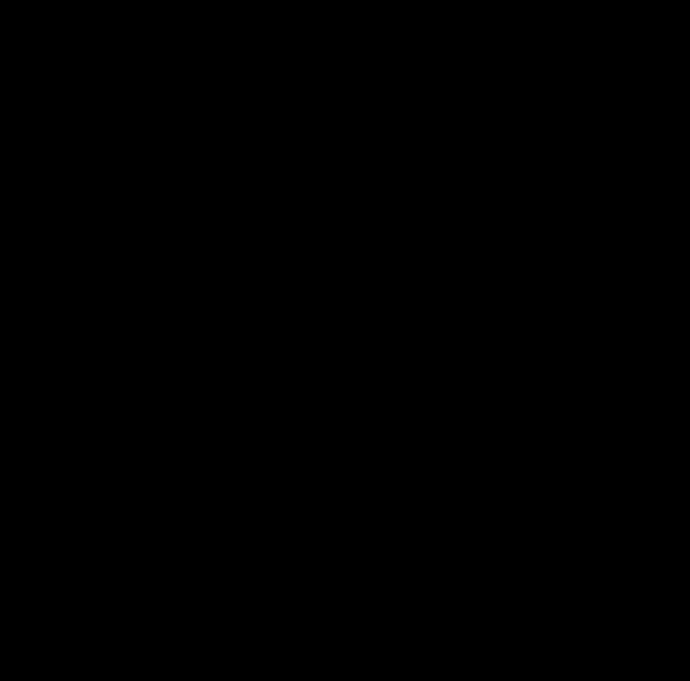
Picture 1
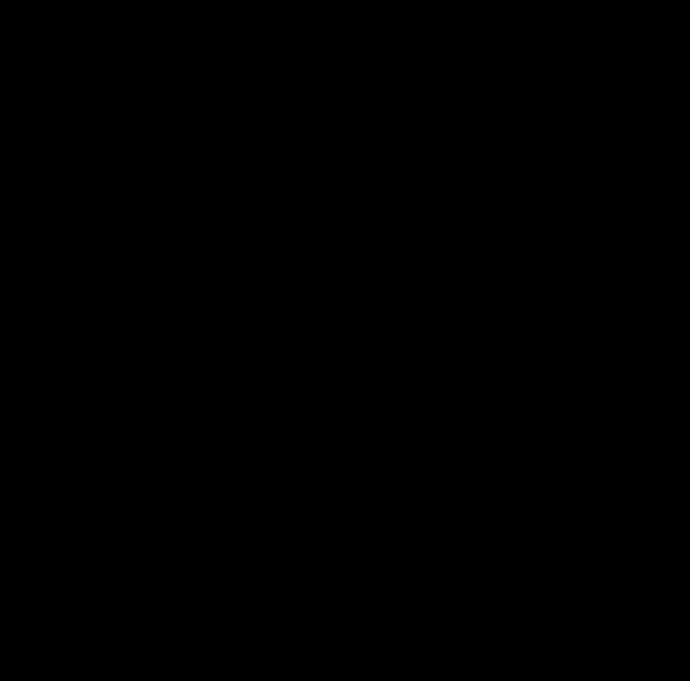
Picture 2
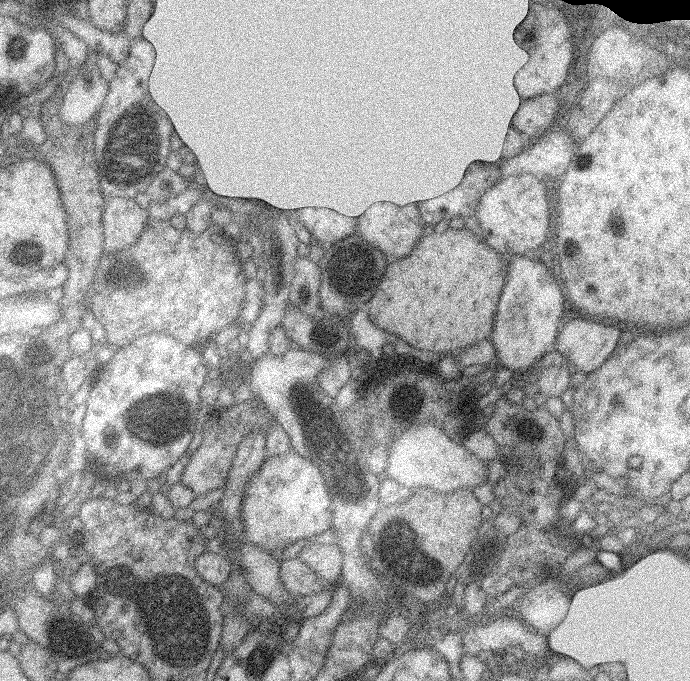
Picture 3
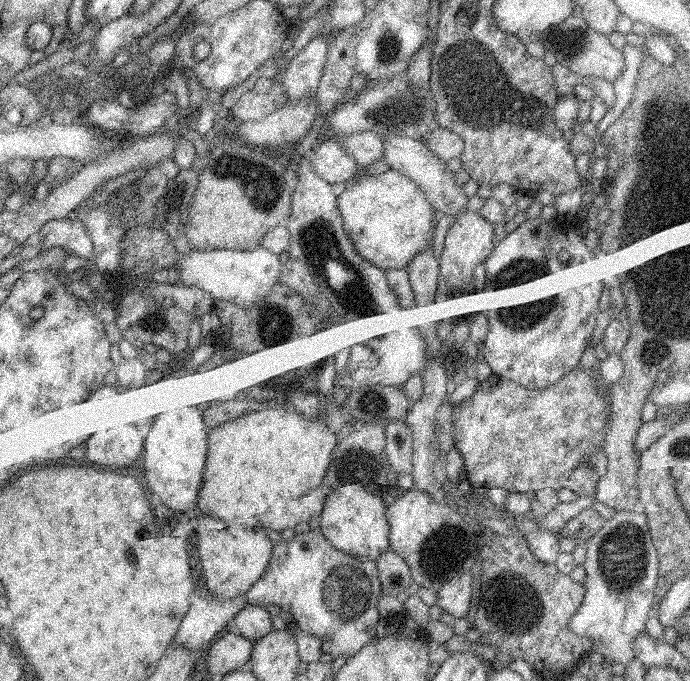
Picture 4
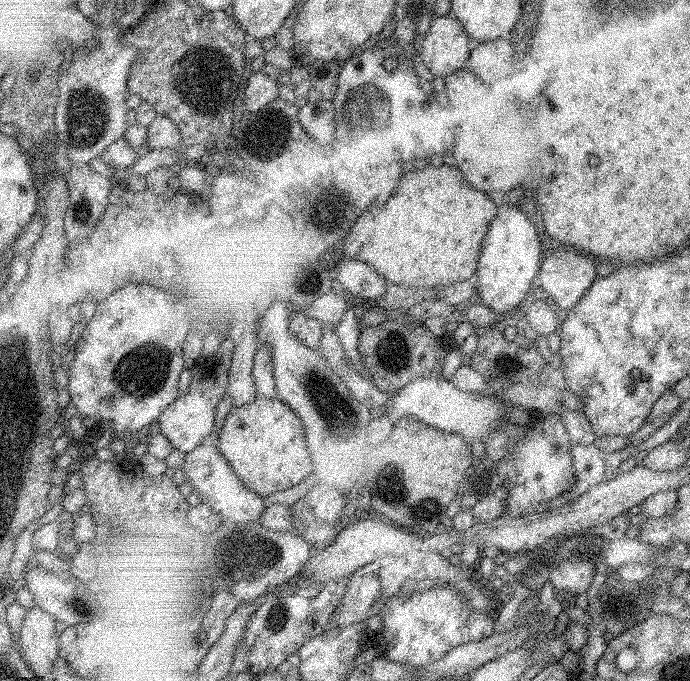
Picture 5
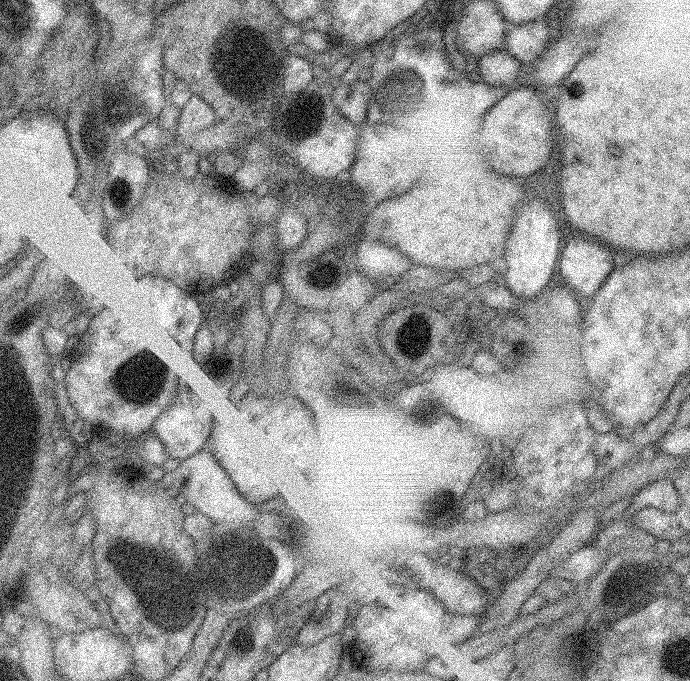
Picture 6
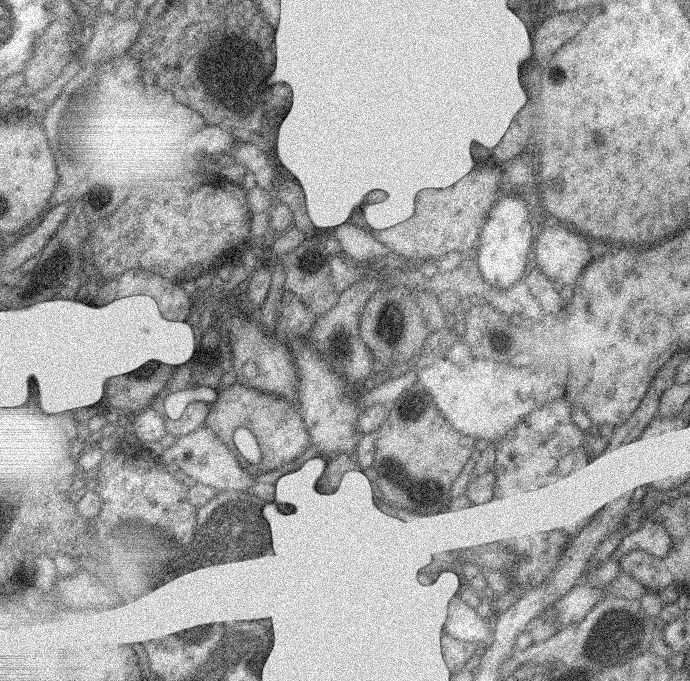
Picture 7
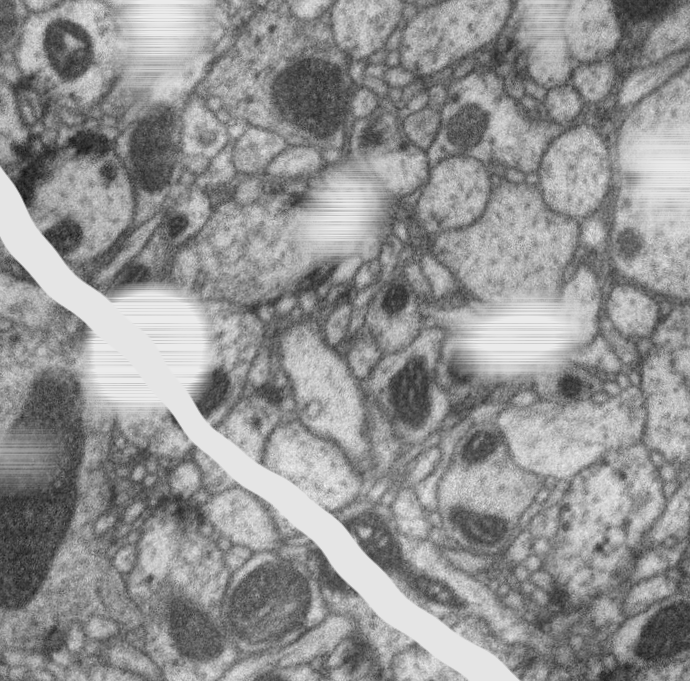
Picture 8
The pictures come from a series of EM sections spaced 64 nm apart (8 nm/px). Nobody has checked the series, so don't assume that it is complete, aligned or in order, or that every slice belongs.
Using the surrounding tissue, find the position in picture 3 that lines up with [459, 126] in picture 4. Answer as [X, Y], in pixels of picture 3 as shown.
[196, 583]

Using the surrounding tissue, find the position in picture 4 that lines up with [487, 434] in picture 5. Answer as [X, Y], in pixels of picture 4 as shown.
[171, 250]

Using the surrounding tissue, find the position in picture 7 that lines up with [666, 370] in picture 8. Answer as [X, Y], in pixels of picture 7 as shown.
[592, 324]

